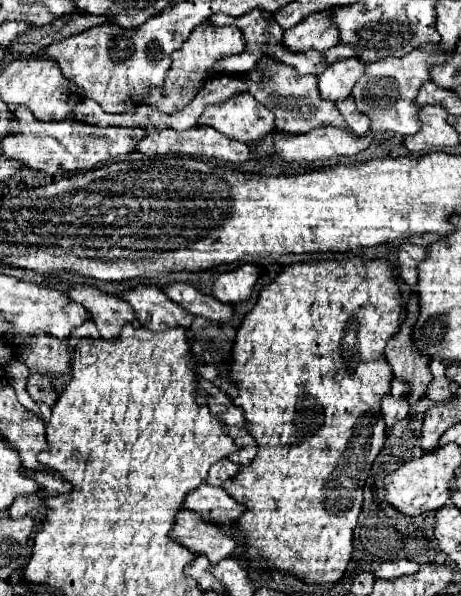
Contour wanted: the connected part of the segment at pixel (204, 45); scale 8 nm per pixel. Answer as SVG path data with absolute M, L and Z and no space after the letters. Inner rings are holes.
M208 21L200 23L198 27L192 29L190 37L184 41L184 45L172 53L172 67L168 69L168 75L164 79L164 83L160 87L150 87L148 95L140 101L140 105L146 107L154 107L162 113L176 113L180 109L184 109L194 97L196 93L204 87L206 77L216 77L216 71L212 71L212 67L228 55L238 55L240 51L244 51L244 35L236 25L228 25L228 27L216 27Z

